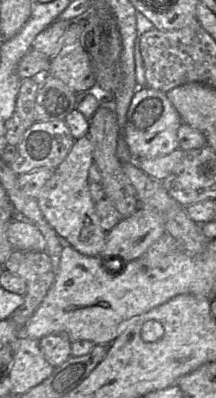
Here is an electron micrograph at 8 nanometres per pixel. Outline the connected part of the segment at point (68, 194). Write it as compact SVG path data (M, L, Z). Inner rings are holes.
M88 135L75 140L65 160L53 170L52 177L37 198L39 208L58 236L75 250L86 256L99 256L107 232L103 230L89 191L89 169L94 163L94 147Z

